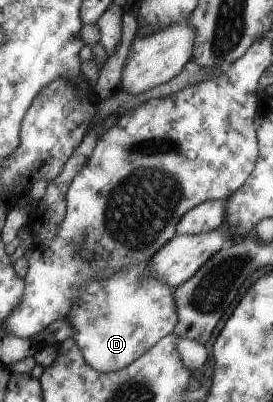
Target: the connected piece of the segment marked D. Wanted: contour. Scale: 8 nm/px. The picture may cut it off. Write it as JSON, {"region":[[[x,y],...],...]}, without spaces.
{"region":[[[135,265],[122,269],[109,279],[94,279],[82,289],[80,298],[67,316],[77,331],[73,340],[78,343],[86,362],[95,370],[103,373],[121,370],[177,330],[178,307],[174,301],[174,289],[158,279],[145,278],[142,272],[142,266]]]}

